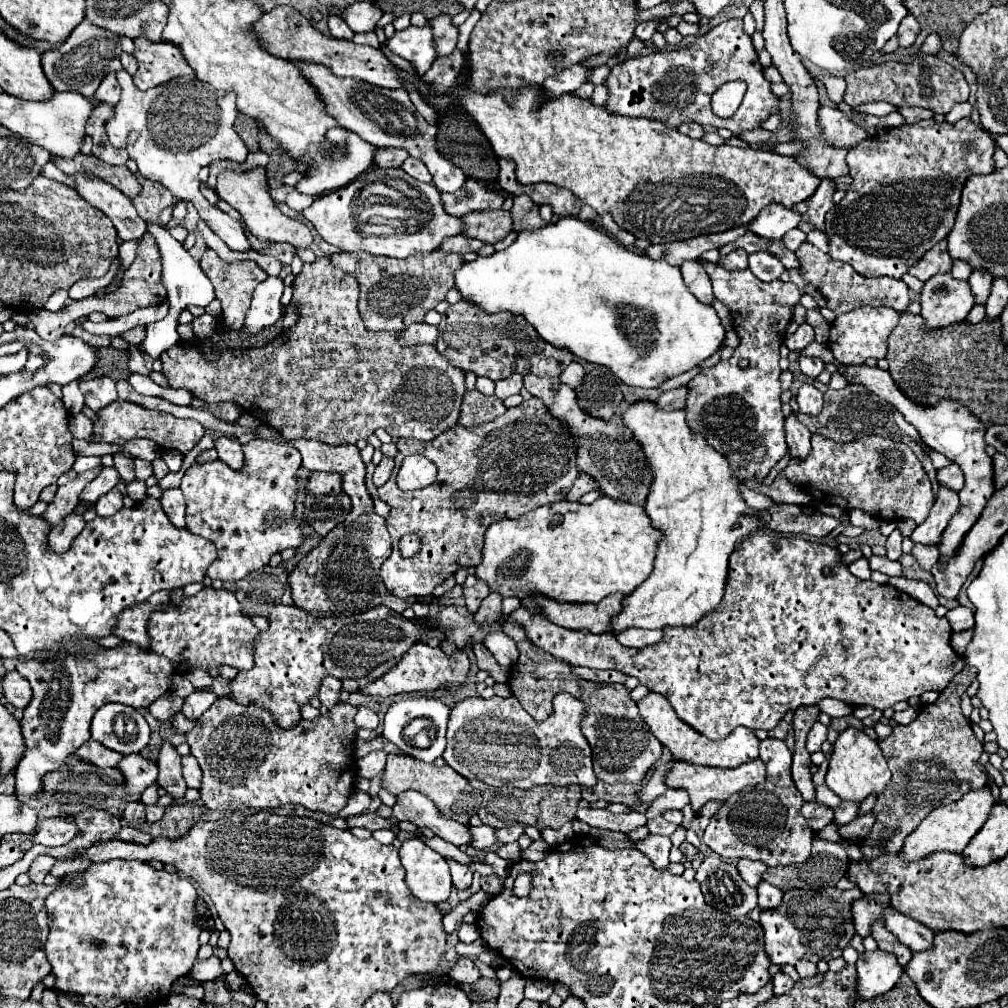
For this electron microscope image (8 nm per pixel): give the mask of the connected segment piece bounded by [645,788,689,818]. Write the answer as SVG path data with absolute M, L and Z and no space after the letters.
M669 788L665 794L661 794L659 798L653 800L653 804L651 804L651 808L645 812L645 816L647 816L647 818L655 818L655 816L659 816L661 812L671 810L671 808L681 810L687 802L689 802L689 792L685 792L685 788Z

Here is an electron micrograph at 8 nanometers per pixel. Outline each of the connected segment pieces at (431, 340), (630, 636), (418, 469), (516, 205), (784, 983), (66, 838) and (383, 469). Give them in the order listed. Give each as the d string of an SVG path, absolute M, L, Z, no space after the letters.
M419 322L419 324L411 324L407 330L401 332L401 344L435 344L439 336L439 328L427 322Z
M627 628L625 632L617 634L617 640L627 648L645 648L661 642L661 638L663 638L663 632L643 630L643 628Z
M404 459L397 474L401 490L417 490L429 486L437 476L437 466L431 461Z
M513 196L513 222L515 222L515 230L537 230L541 226L545 226L545 222L539 216L539 208L537 204L529 198L529 196Z
M777 972L775 976L773 976L773 992L775 994L785 994L785 992L789 992L791 988L793 988L793 978L789 976L789 974L785 974L785 972Z
M63 812L55 818L45 818L39 824L39 832L31 836L33 844L43 844L43 846L65 846L73 840L77 834L77 824L73 824L73 816L69 812Z
M383 456L383 460L381 460L381 462L377 464L377 468L375 468L373 482L375 482L377 486L383 486L383 484L389 480L389 476L391 476L391 472L393 472L393 466L395 466L393 458L387 458L387 456Z

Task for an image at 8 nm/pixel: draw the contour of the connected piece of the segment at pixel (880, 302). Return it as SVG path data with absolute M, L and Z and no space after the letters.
M807 240L797 248L795 254L799 260L799 272L805 282L805 294L809 294L817 302L817 306L825 306L825 308L833 310L835 314L843 314L853 308L865 306L865 304L867 306L887 306L897 312L905 312L909 306L909 288L903 280L883 278L883 276L881 278L863 278L853 270L853 266L833 260L829 254L821 252L817 246L813 246Z

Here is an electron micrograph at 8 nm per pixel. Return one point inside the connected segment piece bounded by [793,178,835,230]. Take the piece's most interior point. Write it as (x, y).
(814, 209)

